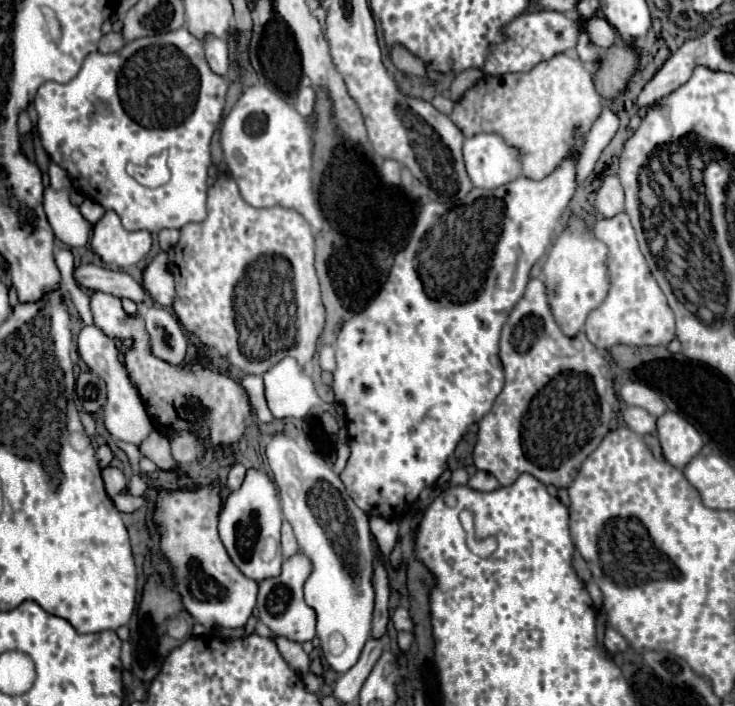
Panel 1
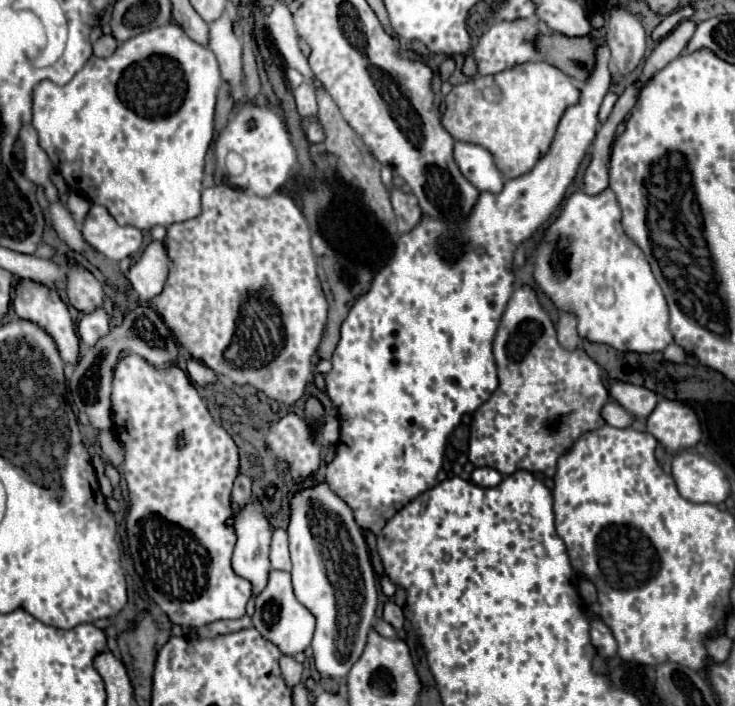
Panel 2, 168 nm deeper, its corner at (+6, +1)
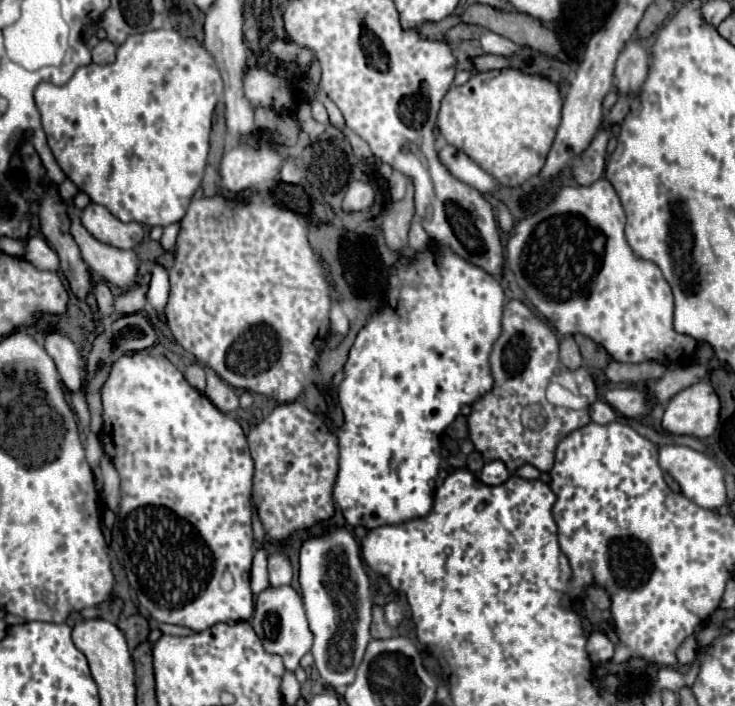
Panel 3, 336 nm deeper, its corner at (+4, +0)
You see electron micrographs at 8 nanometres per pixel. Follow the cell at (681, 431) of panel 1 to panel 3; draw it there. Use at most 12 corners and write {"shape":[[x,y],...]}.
{"shape":[[707,381],[665,405],[661,427],[705,439],[719,423],[719,399]]}

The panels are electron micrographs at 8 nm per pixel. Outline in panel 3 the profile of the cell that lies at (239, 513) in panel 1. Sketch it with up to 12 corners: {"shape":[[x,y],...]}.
{"shape":[[259,547],[251,565],[251,589],[259,595],[269,585],[267,551]]}

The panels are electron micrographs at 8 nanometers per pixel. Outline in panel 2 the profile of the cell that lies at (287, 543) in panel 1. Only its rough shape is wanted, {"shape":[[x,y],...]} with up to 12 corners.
{"shape":[[275,530],[271,540],[271,568],[291,570],[285,530]]}

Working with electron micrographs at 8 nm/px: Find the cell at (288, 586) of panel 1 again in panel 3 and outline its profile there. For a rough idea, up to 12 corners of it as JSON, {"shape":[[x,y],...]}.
{"shape":[[291,585],[255,599],[253,625],[269,653],[295,671],[313,645]]}

